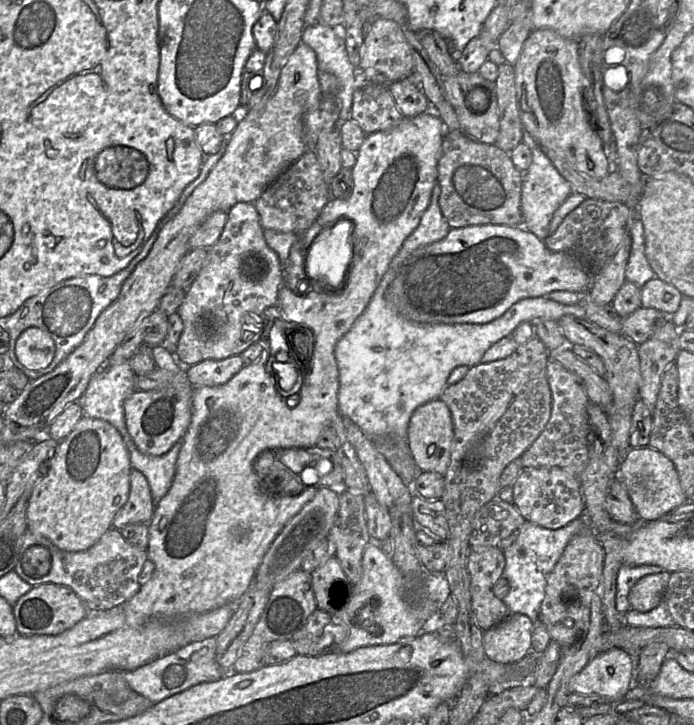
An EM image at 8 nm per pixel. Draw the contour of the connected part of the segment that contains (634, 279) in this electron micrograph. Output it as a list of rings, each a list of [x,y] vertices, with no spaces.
[[[641,219],[633,220],[630,237],[632,244],[625,269],[625,279],[641,288],[655,277],[645,255],[645,233]]]

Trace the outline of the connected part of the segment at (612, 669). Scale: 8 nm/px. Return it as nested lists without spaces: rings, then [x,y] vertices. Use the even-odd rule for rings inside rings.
[[[613,648],[596,654],[570,679],[568,688],[570,693],[621,701],[633,684],[633,658],[625,650]]]

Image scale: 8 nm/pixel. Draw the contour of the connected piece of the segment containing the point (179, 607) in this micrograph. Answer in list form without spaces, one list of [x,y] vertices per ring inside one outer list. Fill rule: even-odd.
[[[432,111],[419,114],[412,118],[403,118],[402,121],[394,128],[386,131],[379,131],[369,135],[366,135],[362,145],[356,153],[356,163],[352,167],[352,178],[353,178],[353,191],[348,198],[345,199],[334,199],[331,198],[328,203],[324,206],[315,222],[307,229],[304,233],[298,235],[302,243],[304,251],[307,251],[311,244],[317,239],[321,232],[336,223],[341,219],[348,219],[352,223],[352,233],[355,244],[355,255],[353,259],[352,270],[349,278],[348,285],[341,291],[331,292],[323,291],[311,291],[305,295],[294,294],[287,285],[283,285],[279,289],[278,300],[276,306],[279,308],[282,316],[291,322],[296,323],[302,327],[307,327],[311,334],[309,339],[302,333],[297,333],[294,338],[294,349],[298,357],[298,367],[301,369],[301,373],[297,374],[297,380],[292,390],[282,390],[278,383],[274,381],[274,378],[267,372],[267,361],[269,359],[269,351],[262,351],[260,357],[250,366],[244,366],[235,376],[233,376],[227,383],[220,386],[210,387],[194,387],[193,392],[193,403],[192,403],[192,415],[191,421],[187,431],[185,432],[181,440],[181,449],[178,454],[176,462],[175,476],[169,489],[168,493],[161,499],[157,504],[153,517],[148,523],[149,525],[149,542],[147,547],[148,560],[153,563],[153,575],[147,582],[143,582],[137,594],[127,601],[122,607],[125,613],[126,621],[130,626],[139,626],[146,620],[151,618],[165,618],[172,619],[188,614],[201,614],[206,613],[228,604],[236,604],[247,592],[253,580],[255,579],[257,570],[273,541],[277,535],[281,532],[284,526],[309,502],[311,501],[318,491],[317,486],[307,486],[298,494],[290,494],[283,496],[269,496],[264,493],[259,487],[258,481],[258,470],[260,464],[263,464],[262,468],[271,469],[273,466],[278,465],[276,462],[272,462],[273,456],[270,456],[272,451],[277,454],[279,451],[286,449],[309,449],[317,444],[318,438],[322,431],[331,427],[331,423],[338,411],[338,388],[339,388],[339,372],[335,359],[335,347],[337,342],[344,336],[349,329],[352,327],[354,322],[363,313],[366,306],[368,305],[371,297],[373,296],[377,286],[379,285],[382,277],[387,272],[389,265],[393,258],[398,253],[404,241],[418,226],[420,219],[427,209],[433,187],[437,184],[437,164],[441,154],[442,140],[445,133],[445,127],[441,119]]]

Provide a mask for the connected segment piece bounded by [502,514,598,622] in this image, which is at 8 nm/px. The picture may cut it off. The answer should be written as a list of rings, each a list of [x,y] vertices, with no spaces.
[[[586,514],[555,530],[545,529],[525,520],[517,539],[503,551],[505,557],[503,577],[508,581],[510,589],[502,601],[511,613],[526,615],[532,622],[539,620],[540,606],[545,596],[549,575],[569,541],[579,534],[594,534],[598,537]]]

